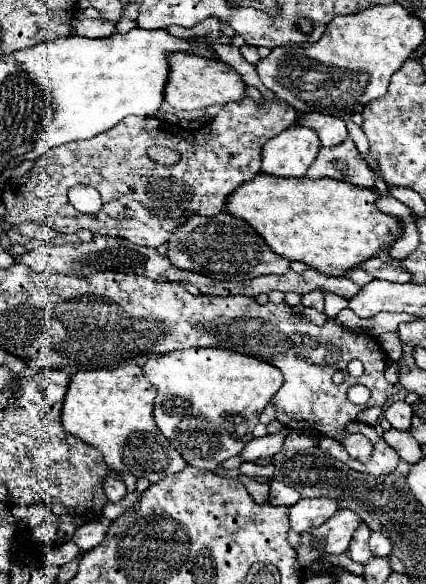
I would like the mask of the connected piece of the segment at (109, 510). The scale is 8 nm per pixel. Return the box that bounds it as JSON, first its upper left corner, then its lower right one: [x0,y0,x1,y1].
[103,492,139,520]

